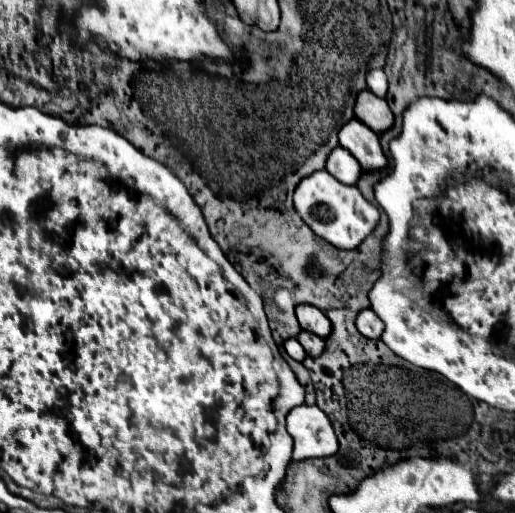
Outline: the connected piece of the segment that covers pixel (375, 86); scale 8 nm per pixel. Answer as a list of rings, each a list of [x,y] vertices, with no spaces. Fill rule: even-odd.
[[[371,68],[371,70],[367,72],[367,88],[369,88],[373,94],[385,98],[385,94],[387,94],[387,76],[385,76],[385,72]]]

